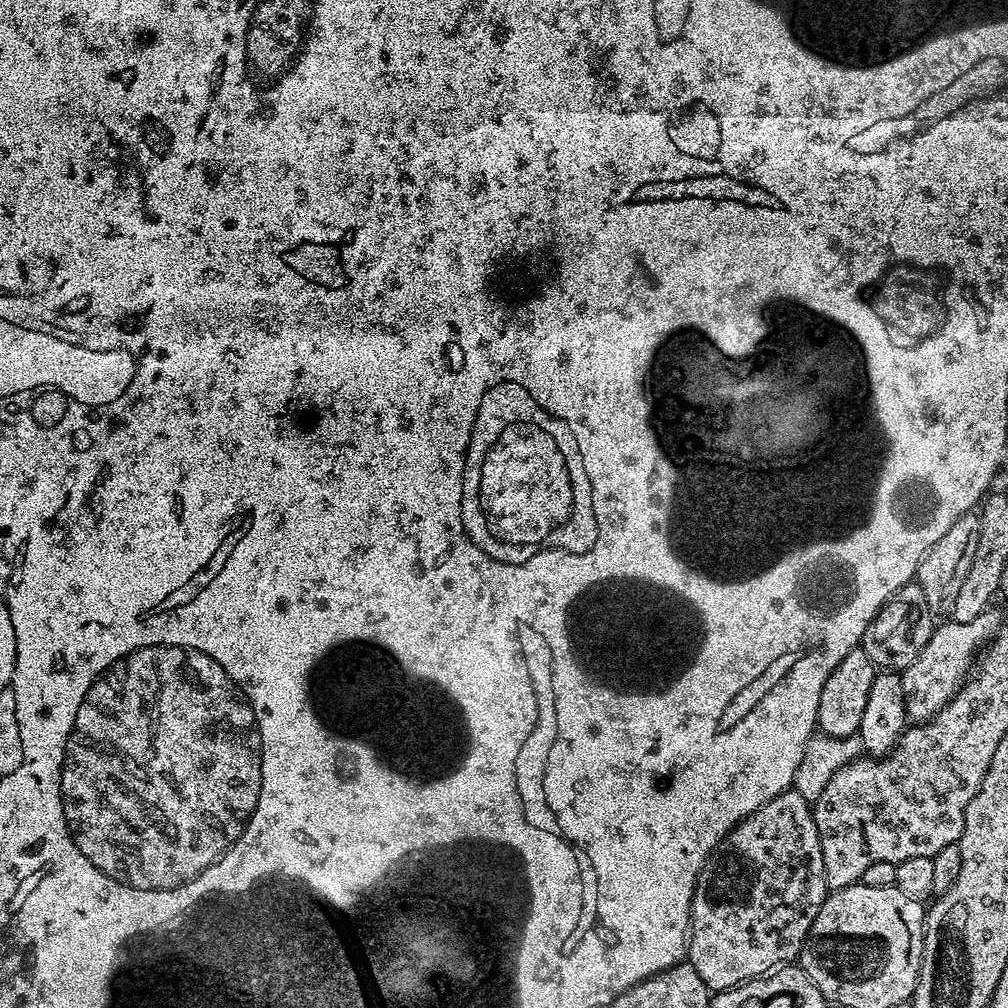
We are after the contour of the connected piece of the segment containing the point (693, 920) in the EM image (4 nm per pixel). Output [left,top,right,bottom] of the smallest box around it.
[687,790,829,993]

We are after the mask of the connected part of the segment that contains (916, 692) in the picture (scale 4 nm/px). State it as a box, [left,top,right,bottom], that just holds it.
[901,610,1002,722]

